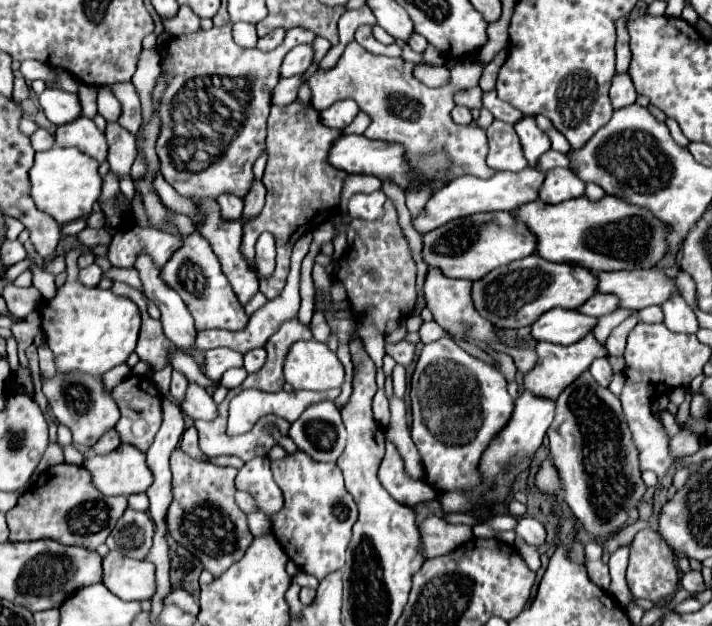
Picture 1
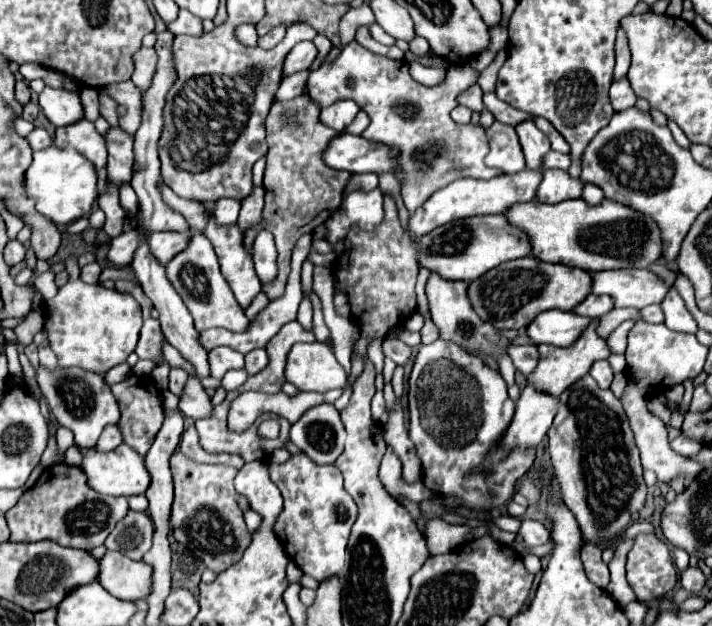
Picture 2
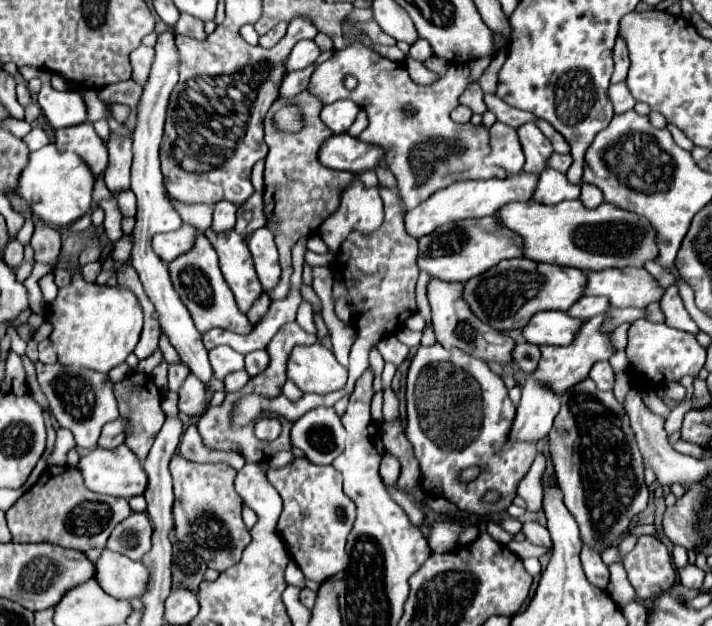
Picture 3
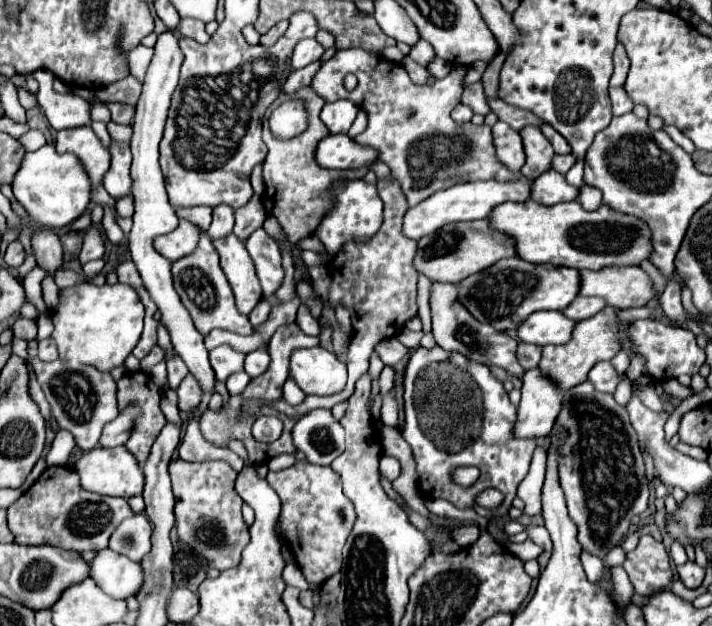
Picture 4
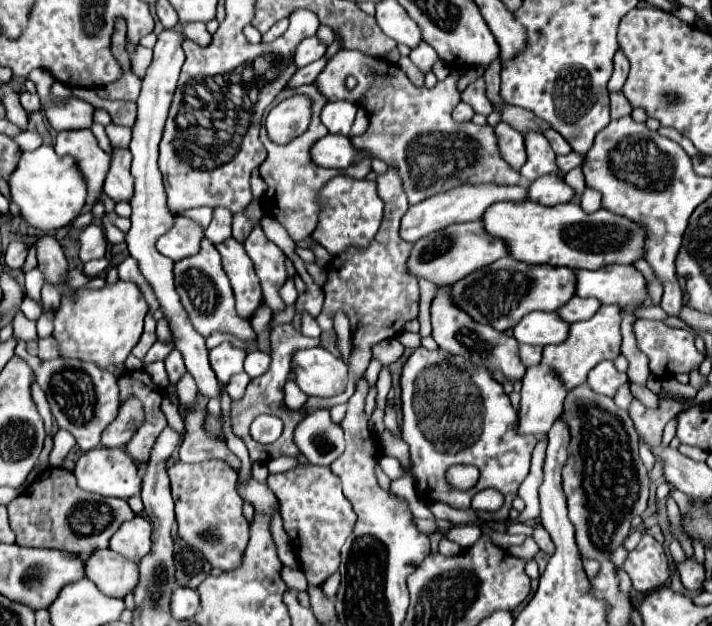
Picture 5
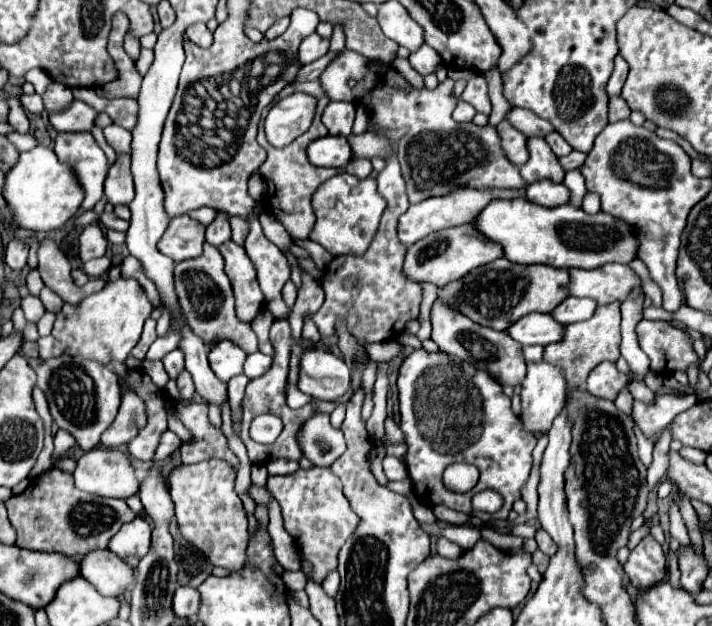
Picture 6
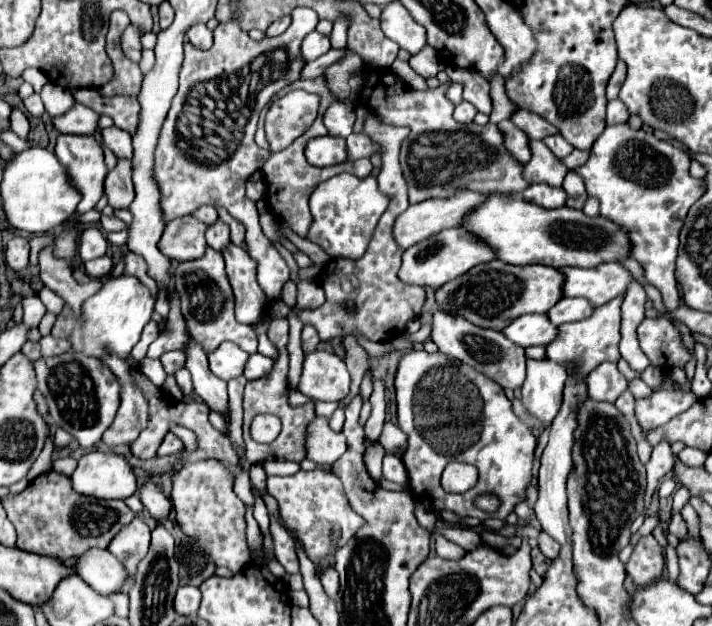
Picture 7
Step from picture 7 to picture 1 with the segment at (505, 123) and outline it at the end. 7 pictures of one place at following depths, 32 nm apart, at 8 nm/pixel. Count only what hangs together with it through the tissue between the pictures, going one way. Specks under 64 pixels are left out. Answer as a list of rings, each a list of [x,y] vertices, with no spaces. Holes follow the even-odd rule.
[[[494,120],[490,128],[486,130],[486,134],[488,134],[488,146],[490,146],[486,164],[490,168],[506,170],[506,172],[520,172],[524,166],[528,166],[514,126]]]

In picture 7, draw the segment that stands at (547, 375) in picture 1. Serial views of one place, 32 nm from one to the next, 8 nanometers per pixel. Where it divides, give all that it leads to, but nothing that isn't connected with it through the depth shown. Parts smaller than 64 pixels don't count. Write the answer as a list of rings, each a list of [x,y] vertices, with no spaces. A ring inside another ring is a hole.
[[[618,296],[614,300],[610,300],[608,304],[596,308],[592,312],[592,316],[584,318],[584,320],[576,320],[570,324],[562,324],[558,326],[558,336],[546,346],[546,356],[558,364],[566,364],[568,372],[580,364],[580,374],[588,376],[588,372],[592,372],[598,364],[602,362],[618,362],[620,360],[620,352],[618,352],[618,342],[620,342],[620,306],[624,296]]]

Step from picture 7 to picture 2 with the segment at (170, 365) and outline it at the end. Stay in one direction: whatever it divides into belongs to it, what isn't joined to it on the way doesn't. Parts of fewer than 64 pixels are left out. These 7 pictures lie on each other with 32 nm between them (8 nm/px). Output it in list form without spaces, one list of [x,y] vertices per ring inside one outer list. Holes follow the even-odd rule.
[[[172,368],[170,370],[170,392],[180,396],[182,388],[184,388],[184,380],[188,378],[188,372],[182,368]]]

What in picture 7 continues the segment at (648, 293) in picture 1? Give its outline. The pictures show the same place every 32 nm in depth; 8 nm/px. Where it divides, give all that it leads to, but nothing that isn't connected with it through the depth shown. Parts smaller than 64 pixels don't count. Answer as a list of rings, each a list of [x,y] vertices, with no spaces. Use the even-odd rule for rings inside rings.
[[[604,262],[594,268],[560,268],[564,274],[562,294],[586,298],[594,308],[626,292],[630,272],[616,262]]]

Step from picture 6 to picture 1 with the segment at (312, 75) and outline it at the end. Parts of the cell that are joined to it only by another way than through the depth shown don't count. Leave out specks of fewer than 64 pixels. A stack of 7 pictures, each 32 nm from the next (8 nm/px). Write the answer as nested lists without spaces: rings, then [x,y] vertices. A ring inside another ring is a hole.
[[[292,76],[292,78],[282,78],[278,82],[278,86],[274,88],[274,94],[272,94],[272,104],[276,106],[284,106],[292,100],[296,100],[298,96],[298,90],[302,86],[302,76]]]

